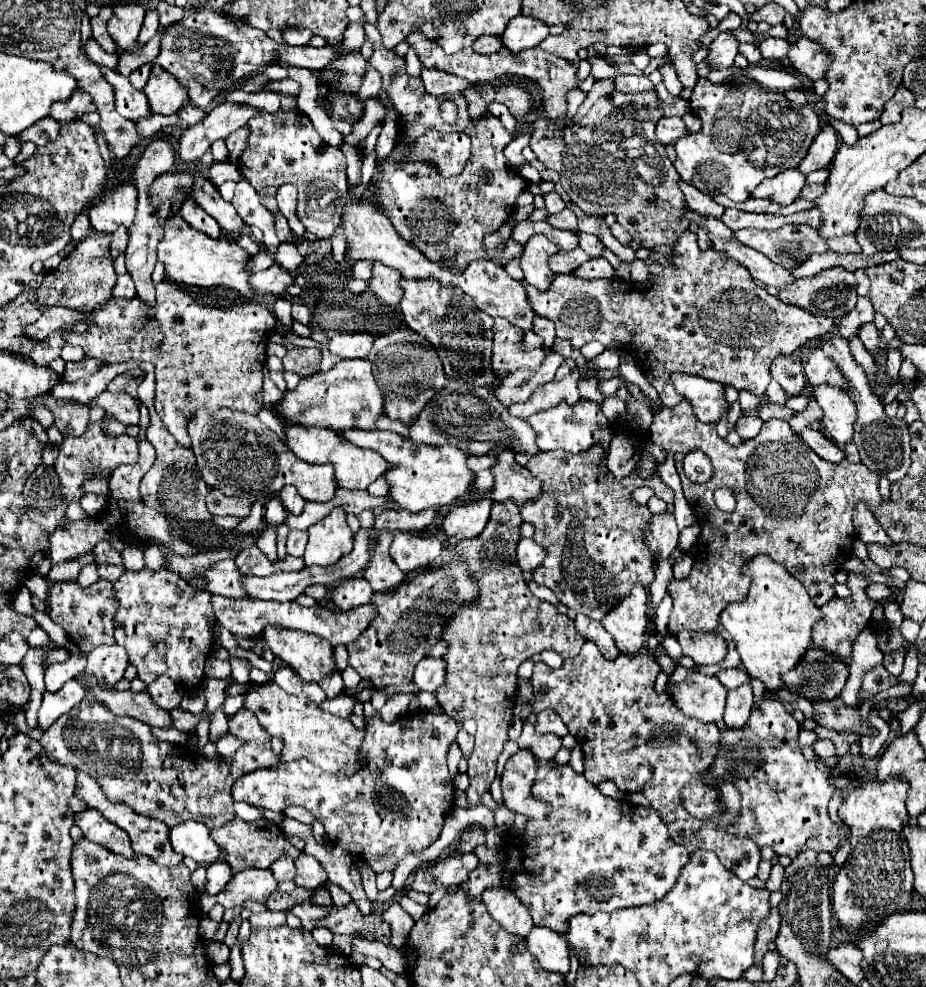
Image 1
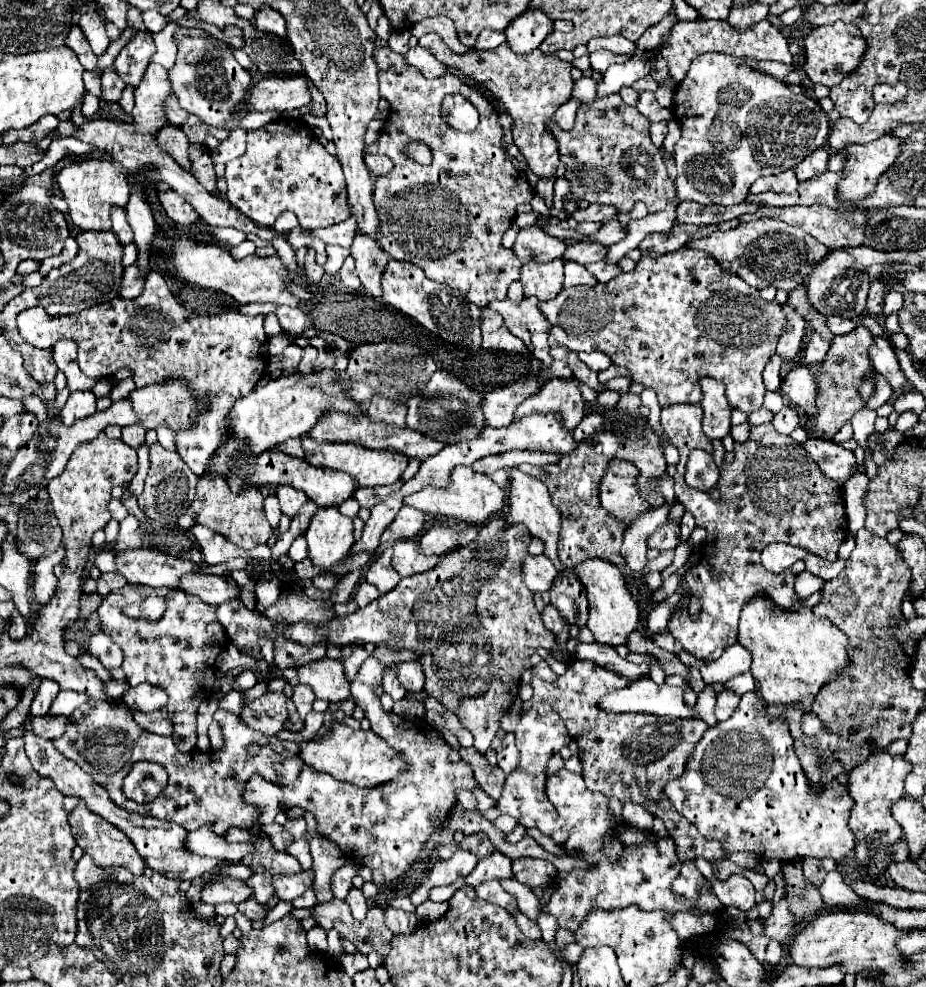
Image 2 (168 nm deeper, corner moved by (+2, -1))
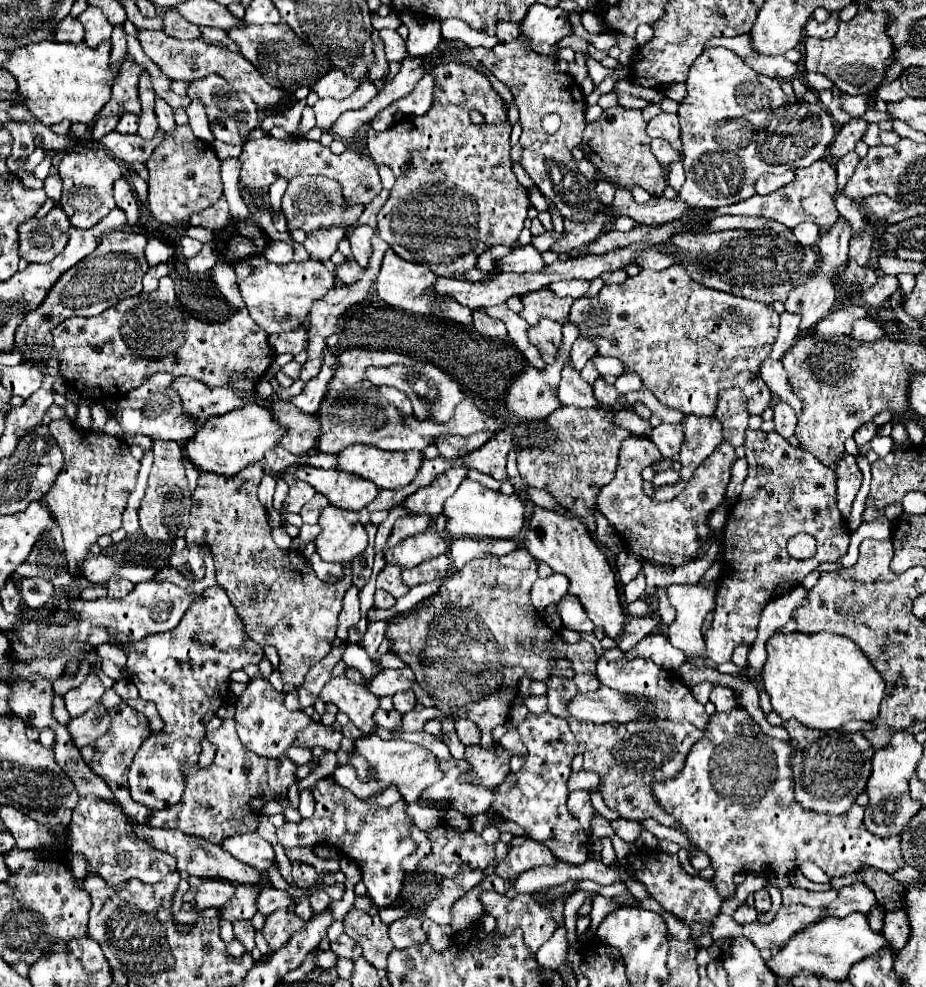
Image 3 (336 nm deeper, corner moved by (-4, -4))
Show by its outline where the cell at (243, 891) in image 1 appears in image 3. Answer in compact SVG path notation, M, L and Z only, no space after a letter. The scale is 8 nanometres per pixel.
M202 881L194 901L198 907L222 907L234 895L234 885L228 881Z

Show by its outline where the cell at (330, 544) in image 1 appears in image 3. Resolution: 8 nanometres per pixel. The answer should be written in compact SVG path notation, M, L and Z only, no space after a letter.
M324 507L318 525L322 527L316 537L316 553L330 563L348 565L368 545L364 525L358 521L358 513L342 511L338 507Z

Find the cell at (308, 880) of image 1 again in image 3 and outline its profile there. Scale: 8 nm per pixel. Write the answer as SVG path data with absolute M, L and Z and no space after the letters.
M264 887L258 895L258 911L264 915L270 915L278 909L288 909L294 903L294 897L284 889Z

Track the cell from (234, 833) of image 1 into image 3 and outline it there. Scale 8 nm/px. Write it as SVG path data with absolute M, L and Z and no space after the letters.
M292 861L292 879L298 887L312 887L316 881L318 873L314 871L312 865L308 863L300 863L300 861Z

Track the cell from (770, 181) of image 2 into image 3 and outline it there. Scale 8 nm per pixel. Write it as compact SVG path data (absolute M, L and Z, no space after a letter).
M790 171L790 173L782 173L782 175L762 175L758 181L756 181L756 193L758 195L770 195L782 187L786 187L790 181L794 181L796 173Z

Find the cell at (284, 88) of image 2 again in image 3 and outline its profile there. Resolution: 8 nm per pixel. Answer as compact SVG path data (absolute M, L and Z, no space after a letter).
M330 71L326 73L326 77L320 77L314 83L314 91L318 93L318 97L334 97L334 99L346 99L350 97L356 89L358 89L358 81L344 75L342 71Z

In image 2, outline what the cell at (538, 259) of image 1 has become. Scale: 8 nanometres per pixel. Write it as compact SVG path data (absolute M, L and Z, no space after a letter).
M552 260L546 264L524 264L520 274L520 282L524 284L524 296L536 296L542 302L556 298L562 292L562 266L562 260Z

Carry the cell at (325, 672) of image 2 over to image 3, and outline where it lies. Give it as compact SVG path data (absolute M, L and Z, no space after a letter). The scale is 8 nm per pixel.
M346 675L334 677L320 691L320 701L334 703L364 735L374 733L376 723L372 721L372 713L378 709L378 697L374 697L366 685L354 683Z

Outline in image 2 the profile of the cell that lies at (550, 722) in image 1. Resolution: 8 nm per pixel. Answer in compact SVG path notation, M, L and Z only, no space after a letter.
M534 704L530 710L522 712L518 728L516 728L516 746L520 748L520 764L506 776L504 790L500 800L496 802L496 808L502 814L510 814L518 820L518 824L526 828L538 828L542 834L552 838L554 844L564 846L568 840L566 824L560 822L556 808L546 796L546 780L548 780L548 760L558 754L564 746L570 742L570 734L566 730L564 720L550 704Z

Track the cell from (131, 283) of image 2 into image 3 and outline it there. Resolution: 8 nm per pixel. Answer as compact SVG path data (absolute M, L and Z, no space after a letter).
M160 263L160 265L156 265L156 267L150 267L148 271L146 271L146 275L144 275L144 291L148 293L148 291L154 291L156 287L158 287L158 279L160 277L164 277L164 275L168 275L168 265L166 263Z

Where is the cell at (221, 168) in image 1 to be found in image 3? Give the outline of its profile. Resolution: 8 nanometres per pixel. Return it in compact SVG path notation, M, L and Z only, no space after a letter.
M218 140L214 141L212 147L214 147L215 153L221 161L230 157L239 158L240 153L242 152L242 147L233 146Z

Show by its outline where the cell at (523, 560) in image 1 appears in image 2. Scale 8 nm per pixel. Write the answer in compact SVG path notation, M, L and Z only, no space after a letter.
M542 554L542 556L528 556L526 564L524 564L524 582L530 588L530 592L540 594L550 590L554 578L558 576L558 570L554 568L554 564Z

